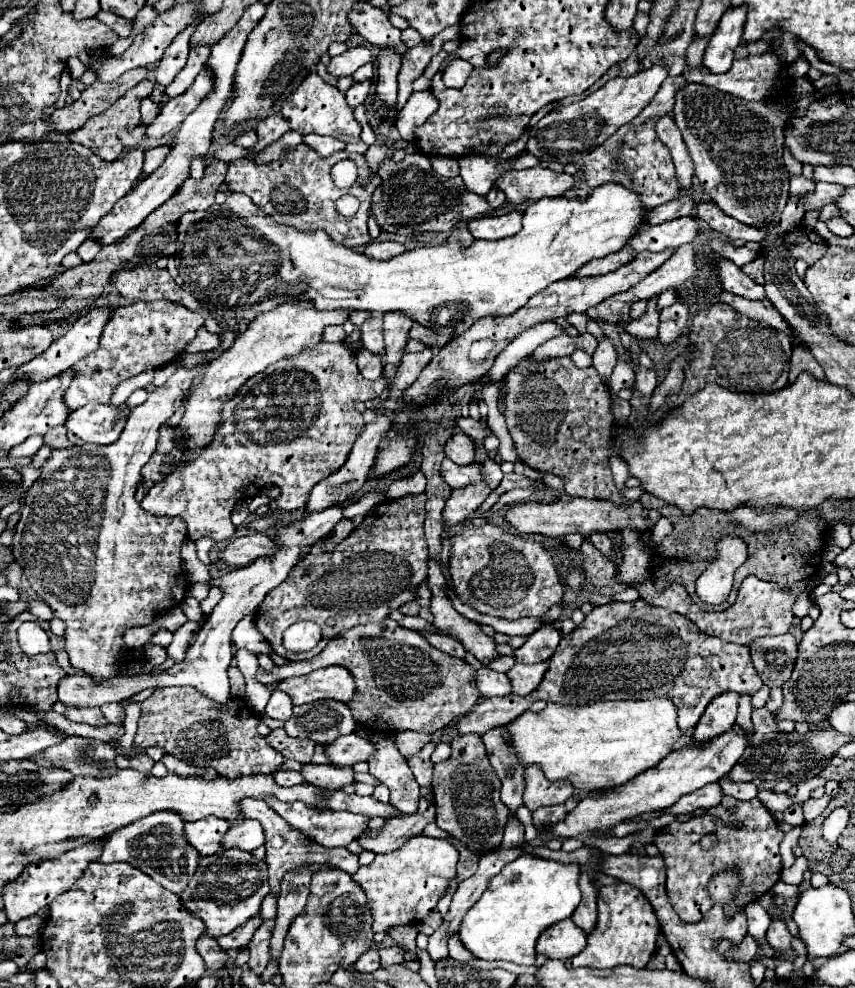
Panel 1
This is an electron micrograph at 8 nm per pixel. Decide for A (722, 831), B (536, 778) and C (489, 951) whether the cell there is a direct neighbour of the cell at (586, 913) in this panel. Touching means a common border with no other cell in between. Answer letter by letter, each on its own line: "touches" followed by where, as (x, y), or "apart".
A: apart
B: apart
C: touches (580, 893)

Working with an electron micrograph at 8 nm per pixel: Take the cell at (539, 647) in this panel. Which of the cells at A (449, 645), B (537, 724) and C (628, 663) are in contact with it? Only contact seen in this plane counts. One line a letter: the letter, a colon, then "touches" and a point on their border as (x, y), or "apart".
A: apart
B: apart
C: touches (555, 649)

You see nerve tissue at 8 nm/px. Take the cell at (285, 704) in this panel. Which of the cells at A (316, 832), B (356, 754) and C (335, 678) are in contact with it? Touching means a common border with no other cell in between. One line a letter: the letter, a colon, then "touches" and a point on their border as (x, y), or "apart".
A: apart
B: apart
C: touches (287, 694)

